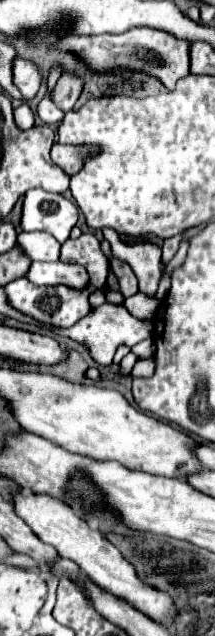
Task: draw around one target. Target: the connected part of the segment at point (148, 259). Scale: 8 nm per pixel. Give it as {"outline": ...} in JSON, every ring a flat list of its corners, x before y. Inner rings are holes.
{"outline":[[109,227,102,229,104,238,111,242,113,256,127,262,137,280,139,290,147,296,153,296,157,292,157,284,163,276,163,262,161,262,161,248,151,242,121,242,115,230]]}

